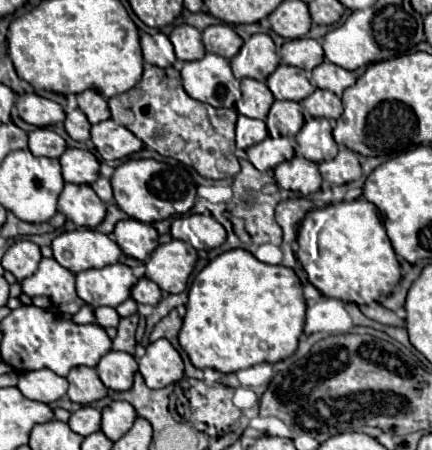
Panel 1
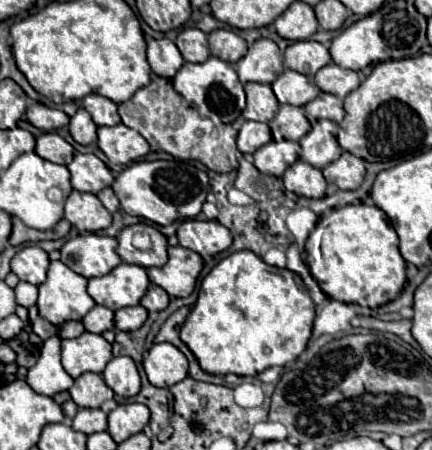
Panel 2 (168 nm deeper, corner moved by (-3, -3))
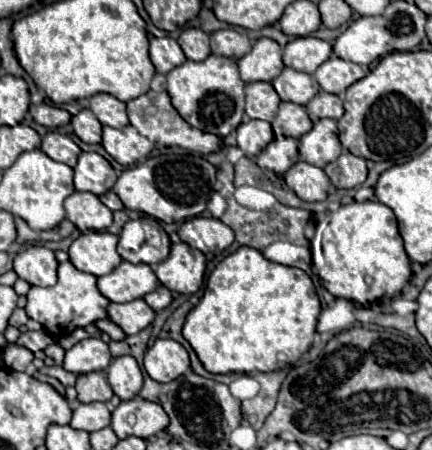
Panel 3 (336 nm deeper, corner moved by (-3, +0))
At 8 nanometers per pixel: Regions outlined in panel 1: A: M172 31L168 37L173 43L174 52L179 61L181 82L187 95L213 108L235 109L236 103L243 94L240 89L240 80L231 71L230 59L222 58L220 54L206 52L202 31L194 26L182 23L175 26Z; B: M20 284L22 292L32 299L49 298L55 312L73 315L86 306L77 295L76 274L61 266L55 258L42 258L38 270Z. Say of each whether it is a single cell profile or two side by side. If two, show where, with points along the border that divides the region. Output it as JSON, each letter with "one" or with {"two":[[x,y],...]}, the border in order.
{"A":{"two":[[206,52],[199,59],[188,60],[179,64]]},"B":"one"}

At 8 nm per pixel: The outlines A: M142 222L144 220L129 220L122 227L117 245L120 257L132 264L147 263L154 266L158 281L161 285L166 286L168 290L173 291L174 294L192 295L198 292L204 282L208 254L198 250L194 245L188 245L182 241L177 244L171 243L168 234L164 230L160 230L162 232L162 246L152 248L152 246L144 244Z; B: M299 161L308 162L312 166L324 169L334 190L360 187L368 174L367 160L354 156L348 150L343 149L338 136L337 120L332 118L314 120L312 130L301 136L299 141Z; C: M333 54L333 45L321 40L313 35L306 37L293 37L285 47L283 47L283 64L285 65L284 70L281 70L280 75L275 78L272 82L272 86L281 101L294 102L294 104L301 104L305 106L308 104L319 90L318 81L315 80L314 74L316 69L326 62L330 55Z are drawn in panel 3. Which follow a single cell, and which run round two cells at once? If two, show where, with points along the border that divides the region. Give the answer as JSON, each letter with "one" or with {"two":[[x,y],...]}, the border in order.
{"A":{"two":[[171,243],[168,255],[154,266]]},"B":{"two":[[343,149],[333,161],[330,161],[322,168]]},"C":{"two":[[285,67],[298,69],[312,76]]}}

